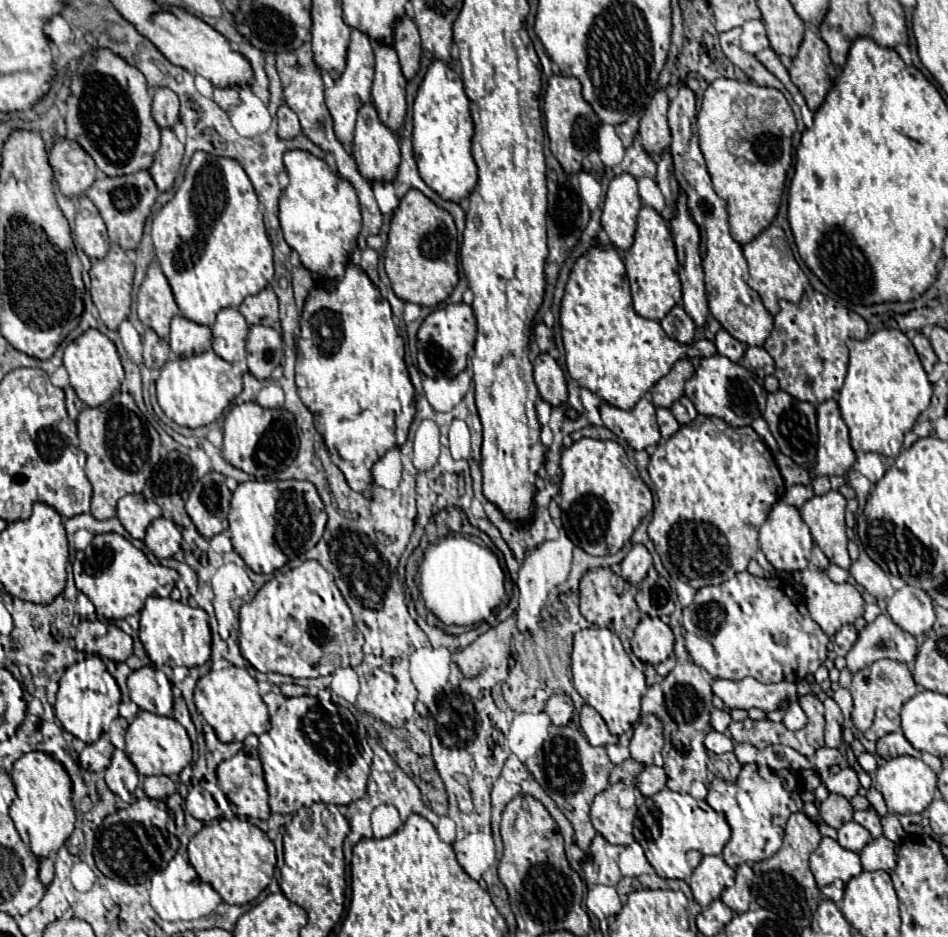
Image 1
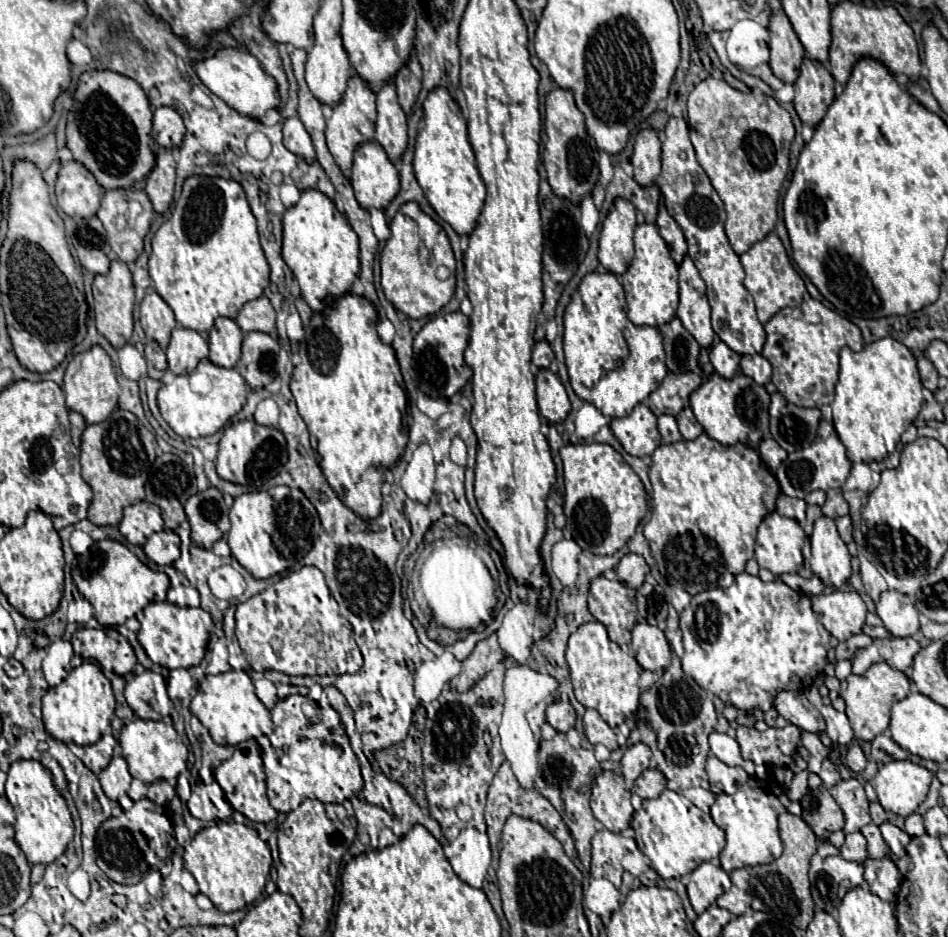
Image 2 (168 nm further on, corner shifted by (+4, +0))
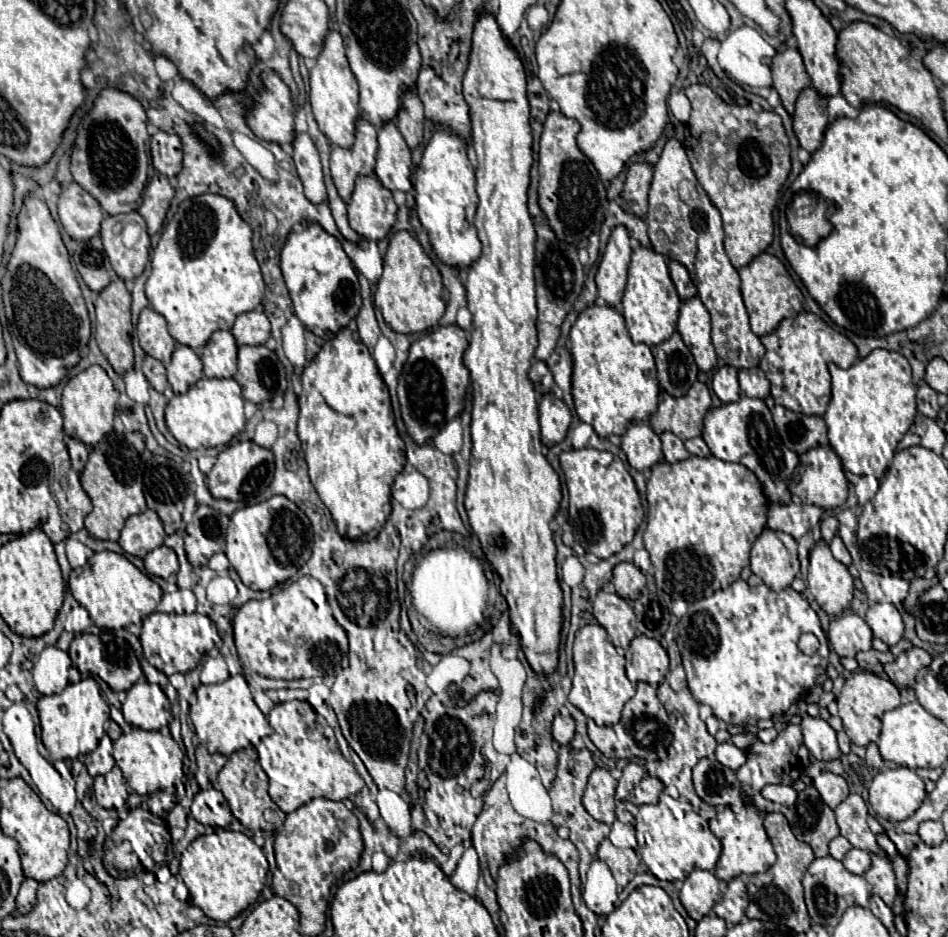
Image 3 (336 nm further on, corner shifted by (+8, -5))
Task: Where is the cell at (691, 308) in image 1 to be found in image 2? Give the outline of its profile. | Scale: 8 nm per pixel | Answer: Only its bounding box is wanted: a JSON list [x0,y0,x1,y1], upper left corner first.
[678,255,714,347]

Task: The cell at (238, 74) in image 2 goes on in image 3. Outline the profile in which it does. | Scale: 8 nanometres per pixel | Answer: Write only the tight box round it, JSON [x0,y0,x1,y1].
[248,74,294,144]

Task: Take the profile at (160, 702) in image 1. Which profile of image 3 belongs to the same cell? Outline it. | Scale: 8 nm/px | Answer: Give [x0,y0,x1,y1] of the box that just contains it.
[122,681,173,730]

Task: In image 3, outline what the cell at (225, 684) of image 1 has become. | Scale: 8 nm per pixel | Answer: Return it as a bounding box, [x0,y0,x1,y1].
[190,674,270,756]

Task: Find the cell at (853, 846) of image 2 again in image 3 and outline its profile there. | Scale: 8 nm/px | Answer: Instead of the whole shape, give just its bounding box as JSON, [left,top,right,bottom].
[842,848,872,876]

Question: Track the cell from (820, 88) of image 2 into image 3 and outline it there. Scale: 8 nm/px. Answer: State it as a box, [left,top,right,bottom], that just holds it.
[794,88,830,154]

